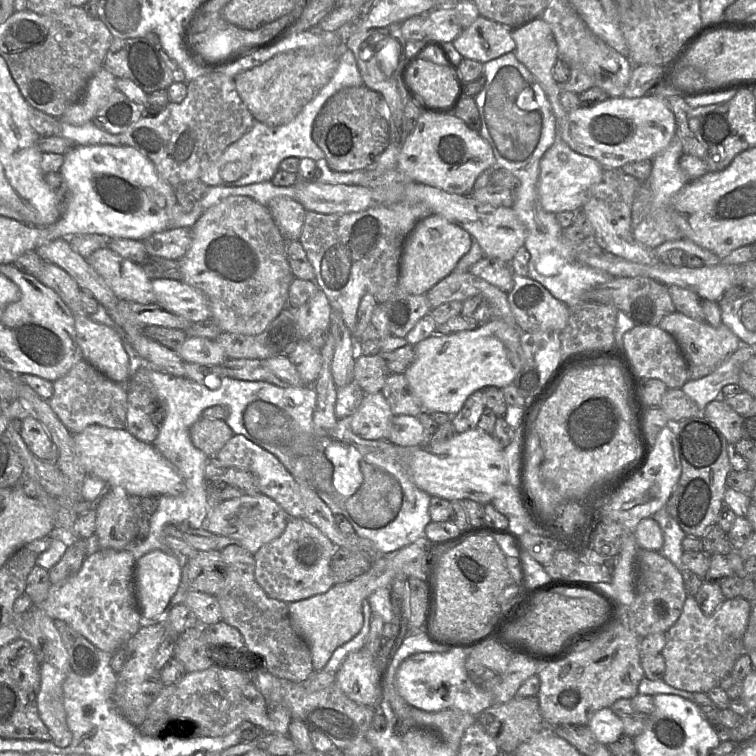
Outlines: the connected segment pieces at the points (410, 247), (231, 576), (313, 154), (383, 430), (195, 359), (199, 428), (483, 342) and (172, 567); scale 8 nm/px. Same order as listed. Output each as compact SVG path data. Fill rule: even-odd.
M432 214L421 219L404 243L398 285L411 294L426 294L430 288L454 271L458 261L470 250L471 245L471 235L446 218Z
M235 543L222 549L221 554L226 568L226 578L216 597L221 608L222 620L239 630L246 649L264 658L263 665L270 674L302 683L314 670L311 651L291 624L288 603L269 597L257 583L252 553Z
M347 49L341 55L338 67L329 82L306 103L300 112L287 124L281 126L268 126L255 121L252 128L238 141L232 143L209 168L202 172L200 179L207 186L245 186L254 183L271 181L274 174L279 170L279 164L288 157L311 158L314 161L325 159L324 152L312 139L314 121L325 103L338 91L346 87L364 85L362 76L357 66L352 50ZM241 162L248 164L248 170L238 180L226 182L220 175L223 166Z
M380 392L365 394L351 415L351 429L366 440L387 439L394 417L390 406Z
M188 337L175 351L185 363L221 365L227 360L224 350L214 340L202 337Z
M200 417L189 430L192 444L209 458L218 452L234 435L224 420Z
M492 318L474 330L434 333L415 344L415 360L404 375L423 412L444 412L452 421L474 391L490 386L502 389L512 384L523 366L520 335L519 329Z
M153 550L137 559L134 581L138 607L143 619L157 620L164 624L164 617L161 618L160 615L171 607L171 599L181 582L182 570L182 561L177 555L161 550Z

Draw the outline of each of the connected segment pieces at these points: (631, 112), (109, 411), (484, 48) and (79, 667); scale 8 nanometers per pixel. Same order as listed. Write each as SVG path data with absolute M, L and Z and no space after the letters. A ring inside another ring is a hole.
M644 95L638 98L609 97L591 107L568 112L561 138L575 152L594 158L603 168L621 168L631 162L652 160L676 135L676 119L667 98Z
M82 359L60 379L53 382L53 395L48 403L68 431L74 435L91 425L126 429L127 388L116 383Z
M480 15L452 43L463 58L484 64L515 51L511 31L507 26Z
M54 620L66 648L70 670L81 676L91 675L98 665L98 648L65 621Z

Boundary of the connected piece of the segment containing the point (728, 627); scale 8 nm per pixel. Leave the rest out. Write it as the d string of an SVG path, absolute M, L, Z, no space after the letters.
M688 595L683 606L683 610L677 621L669 628L666 632L666 644L661 652L665 659L666 669L663 676L663 680L670 686L685 690L691 693L707 693L710 689L719 686L720 682L727 676L731 675L732 669L734 667L737 659L745 653L745 648L743 644L743 636L748 626L748 621L750 617L752 603L741 596L733 599L725 599L725 601L716 609L712 615L706 616L701 608L699 607L694 596Z

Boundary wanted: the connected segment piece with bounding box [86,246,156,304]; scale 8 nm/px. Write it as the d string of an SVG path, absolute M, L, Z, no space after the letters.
M107 246L94 251L86 261L119 299L141 304L156 302L151 279L139 264L121 257Z

